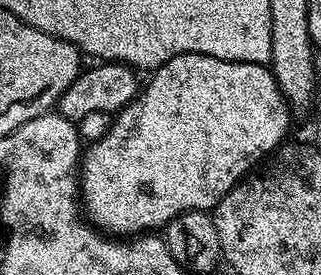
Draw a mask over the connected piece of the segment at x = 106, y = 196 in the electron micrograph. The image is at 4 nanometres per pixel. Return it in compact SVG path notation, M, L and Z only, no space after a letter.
M188 53L172 57L172 61L160 65L151 75L154 76L151 77L150 84L147 87L145 84L144 90L127 107L123 107L113 116L114 124L91 147L89 144L83 150L80 160L85 218L99 231L111 237L133 237L143 233L154 233L165 228L166 224L171 223L182 211L210 211L215 208L220 200L243 180L247 172L257 168L271 152L283 145L287 138L287 136L285 137L286 130L290 127L291 108L282 95L277 81L274 80L274 72L270 70L269 66L260 63L233 63L211 55Z

